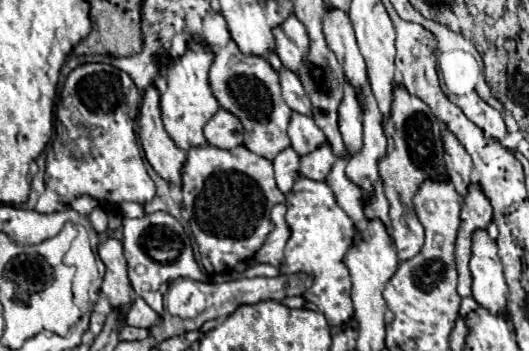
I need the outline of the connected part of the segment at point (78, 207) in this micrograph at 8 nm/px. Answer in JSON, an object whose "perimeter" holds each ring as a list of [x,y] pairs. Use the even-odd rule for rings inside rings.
{"perimeter":[[[80,195],[80,197],[76,197],[76,199],[70,203],[70,207],[72,207],[74,211],[78,211],[80,215],[88,215],[94,207],[98,207],[99,205],[100,201],[94,199],[94,197],[90,197],[90,195]]]}

